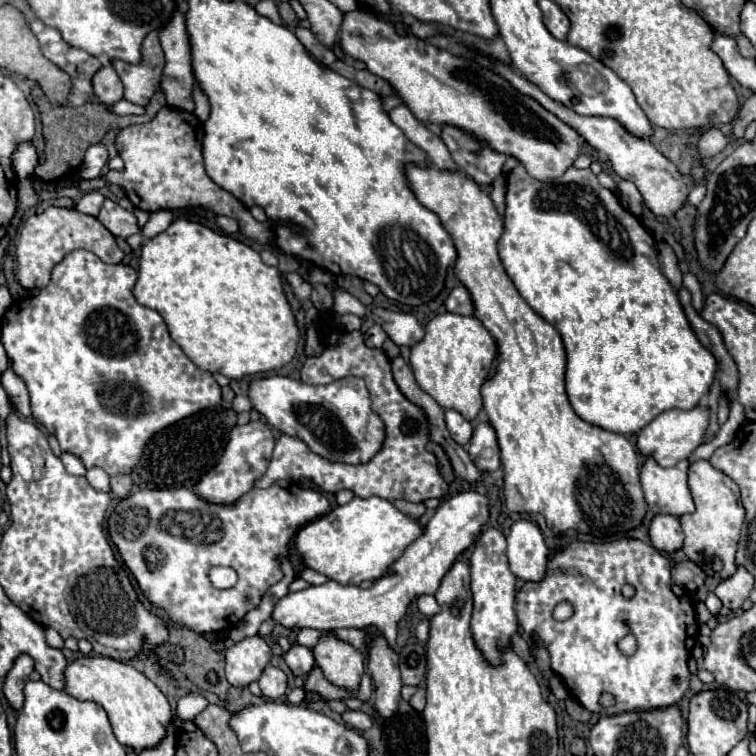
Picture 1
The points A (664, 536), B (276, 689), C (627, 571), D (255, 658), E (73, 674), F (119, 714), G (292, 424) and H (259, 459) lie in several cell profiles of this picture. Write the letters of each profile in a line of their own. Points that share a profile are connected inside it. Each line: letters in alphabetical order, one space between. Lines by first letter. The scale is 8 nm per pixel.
A
B
C
D
E F
G
H

